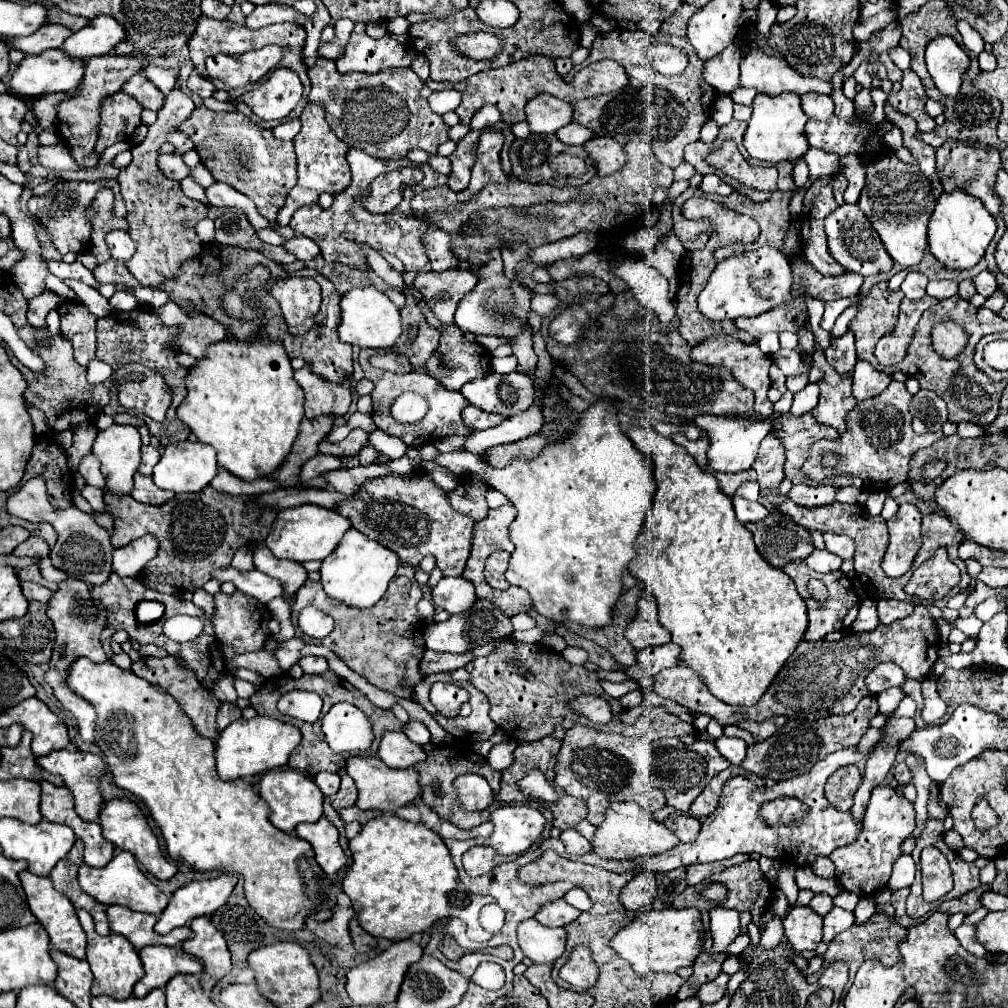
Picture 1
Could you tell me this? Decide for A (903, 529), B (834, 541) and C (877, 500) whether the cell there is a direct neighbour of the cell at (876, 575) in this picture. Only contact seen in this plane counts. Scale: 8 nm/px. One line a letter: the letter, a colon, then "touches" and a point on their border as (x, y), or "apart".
A: touches (884, 554)
B: touches (844, 535)
C: touches (870, 513)

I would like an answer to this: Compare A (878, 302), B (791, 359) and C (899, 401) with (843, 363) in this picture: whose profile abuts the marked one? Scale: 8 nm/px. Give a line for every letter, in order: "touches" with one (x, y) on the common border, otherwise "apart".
A: touches (854, 343)
B: apart
C: apart

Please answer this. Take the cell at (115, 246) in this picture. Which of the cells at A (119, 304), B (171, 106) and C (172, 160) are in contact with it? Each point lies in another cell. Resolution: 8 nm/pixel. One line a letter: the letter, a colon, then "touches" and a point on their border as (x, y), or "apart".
A: apart
B: touches (134, 246)
C: apart

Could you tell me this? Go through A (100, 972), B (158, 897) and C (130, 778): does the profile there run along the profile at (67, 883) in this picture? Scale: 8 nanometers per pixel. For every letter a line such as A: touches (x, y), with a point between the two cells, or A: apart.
A: touches (93, 922)
B: touches (85, 891)
C: apart

